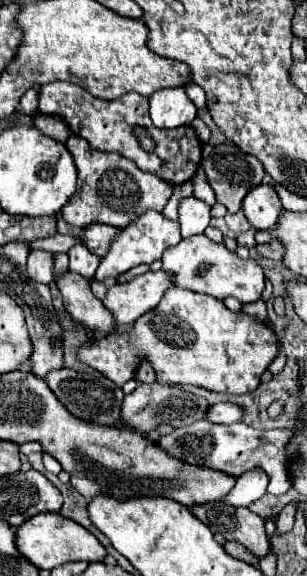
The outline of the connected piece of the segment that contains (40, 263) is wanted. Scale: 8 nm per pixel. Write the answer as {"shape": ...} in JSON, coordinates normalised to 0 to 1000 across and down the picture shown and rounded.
{"shape":[[[101,434],[94,451],[88,451],[88,472],[94,483],[134,490],[134,493],[166,493],[173,490],[173,438],[147,434]]]}

